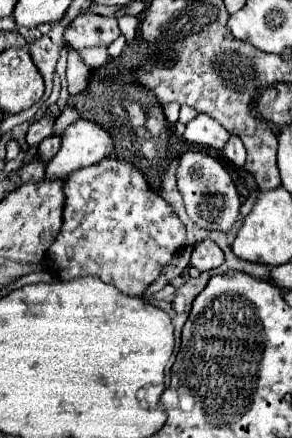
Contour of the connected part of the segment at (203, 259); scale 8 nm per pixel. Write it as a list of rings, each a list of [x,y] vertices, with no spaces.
[[[203,239],[201,243],[197,243],[193,247],[191,253],[191,265],[197,267],[199,271],[209,271],[215,269],[223,263],[223,251],[219,249],[219,245],[211,239]]]

